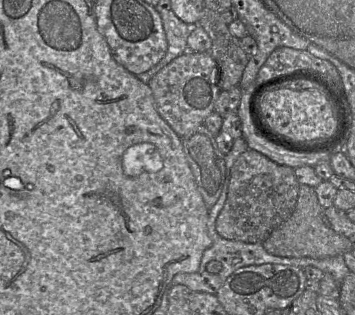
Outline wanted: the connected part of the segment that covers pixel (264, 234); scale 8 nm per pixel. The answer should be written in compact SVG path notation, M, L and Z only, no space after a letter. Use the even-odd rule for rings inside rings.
M247 149L231 168L226 202L216 219L217 232L228 240L263 243L294 212L299 188L293 168Z

